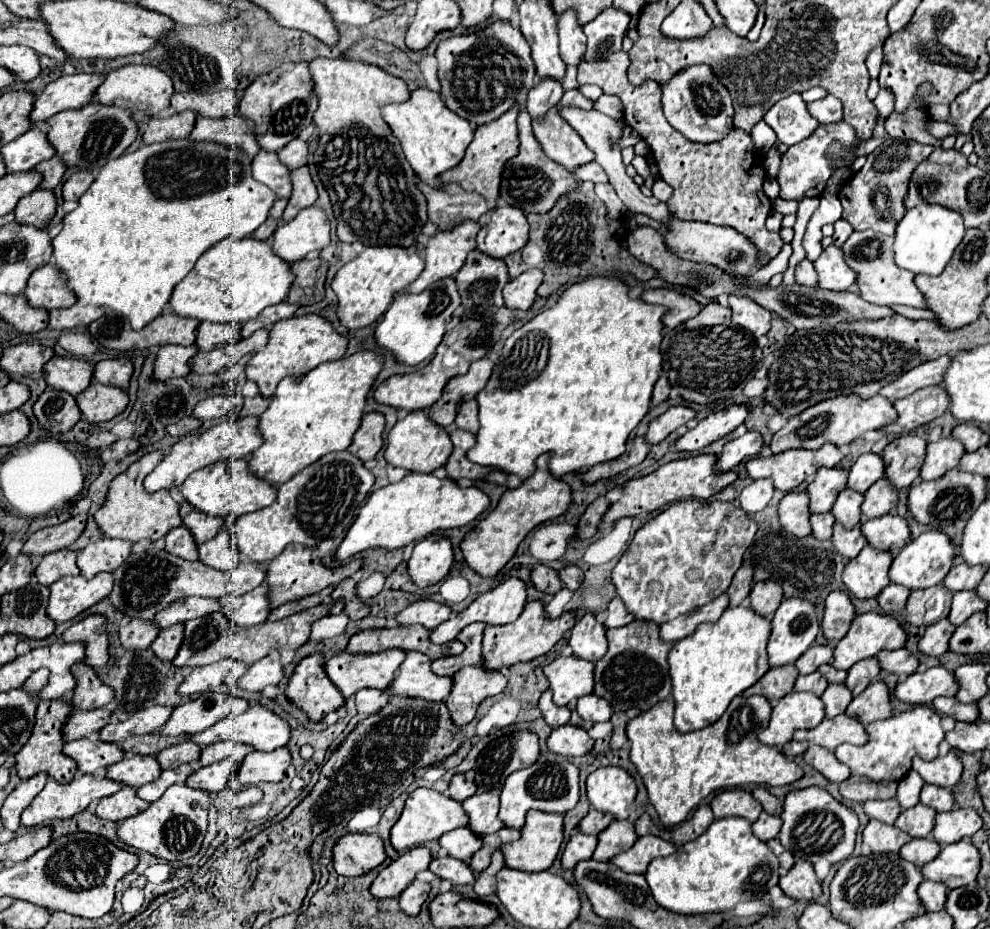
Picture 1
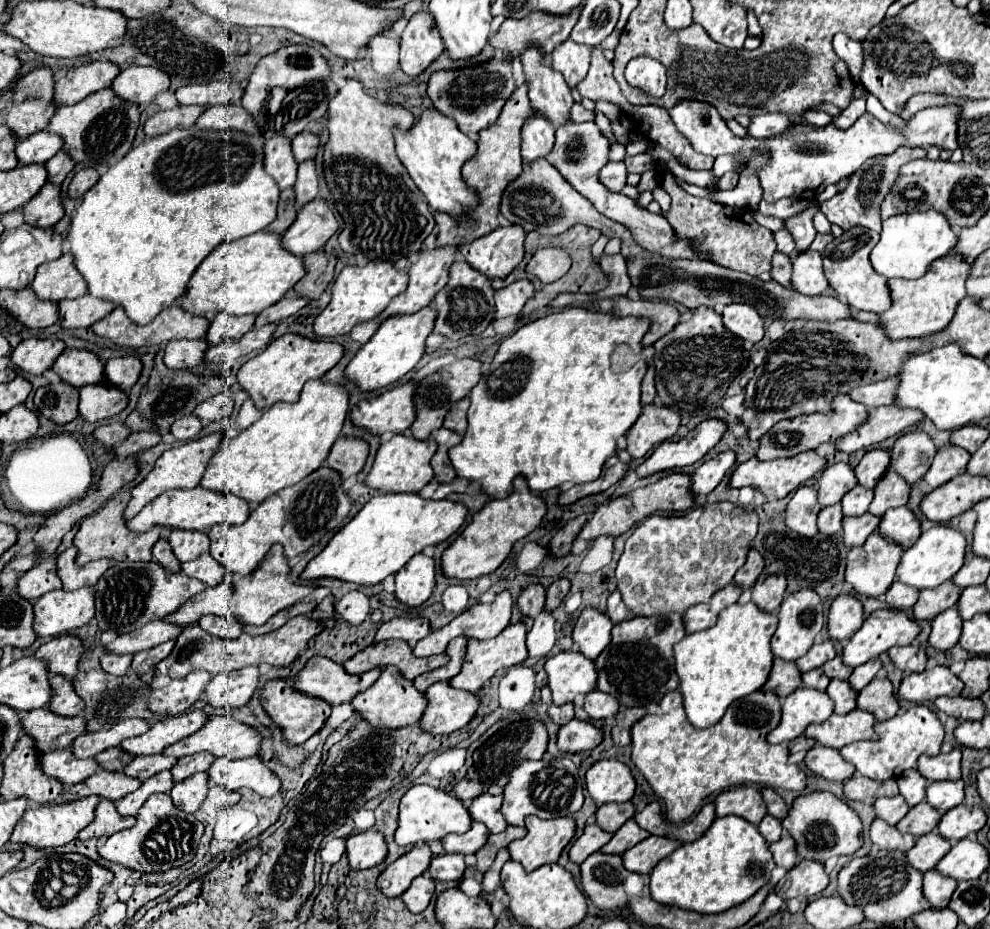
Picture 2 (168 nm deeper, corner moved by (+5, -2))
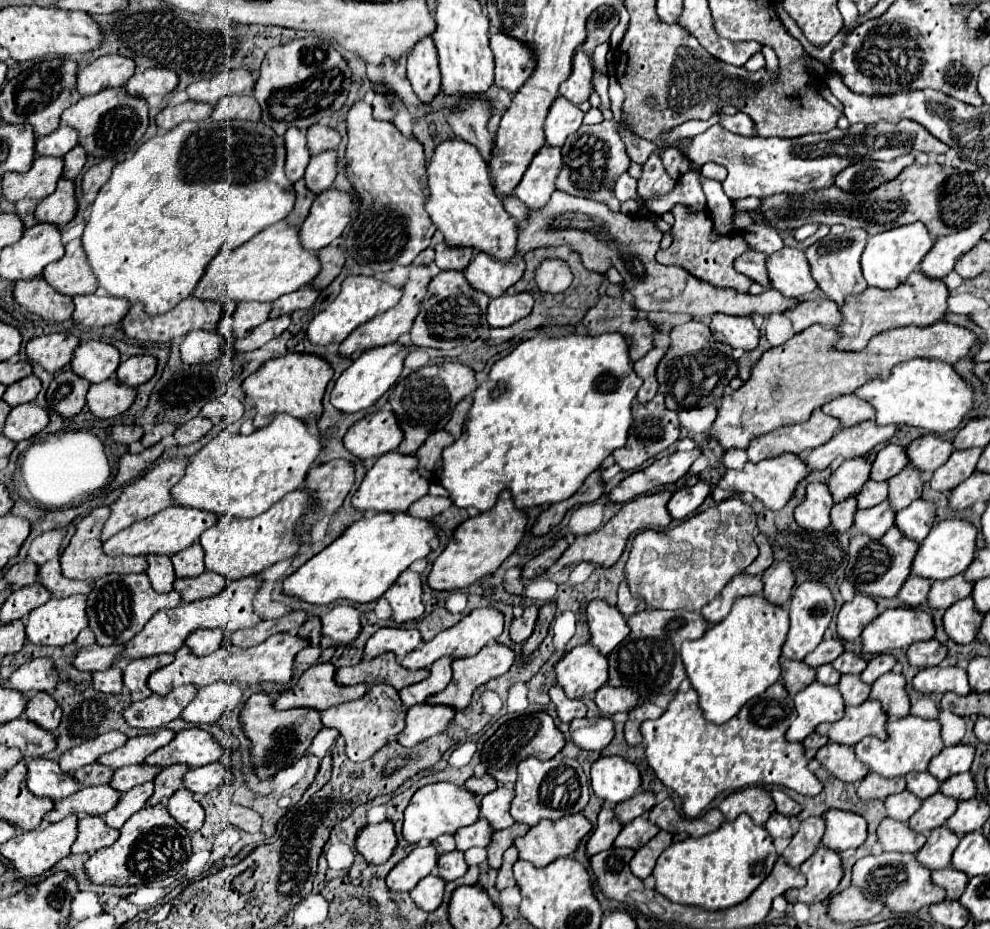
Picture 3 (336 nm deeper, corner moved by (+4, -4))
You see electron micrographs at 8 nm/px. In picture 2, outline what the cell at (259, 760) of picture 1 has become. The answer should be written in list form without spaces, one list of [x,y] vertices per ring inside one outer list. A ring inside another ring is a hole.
[[[261,756],[243,758],[243,760],[229,760],[217,758],[209,768],[211,784],[221,784],[227,790],[251,788],[261,796],[275,796],[281,788],[281,780],[273,770],[269,770]]]

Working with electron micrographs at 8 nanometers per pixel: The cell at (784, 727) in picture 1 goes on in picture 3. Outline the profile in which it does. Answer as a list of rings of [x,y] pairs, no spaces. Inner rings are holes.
[[[812,682],[794,696],[798,718],[786,732],[786,740],[802,742],[822,722],[836,722],[842,718],[844,700],[836,686]]]

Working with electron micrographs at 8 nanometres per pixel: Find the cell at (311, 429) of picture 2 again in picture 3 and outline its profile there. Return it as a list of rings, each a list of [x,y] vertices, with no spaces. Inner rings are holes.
[[[280,414],[266,428],[250,436],[220,432],[200,452],[196,452],[184,478],[170,488],[174,506],[198,508],[218,516],[254,518],[276,504],[284,494],[304,486],[306,474],[322,450],[322,438],[308,434],[302,420]]]

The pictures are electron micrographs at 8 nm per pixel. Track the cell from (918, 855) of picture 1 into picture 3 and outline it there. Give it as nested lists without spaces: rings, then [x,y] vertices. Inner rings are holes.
[[[938,826],[930,832],[924,848],[916,854],[916,858],[920,864],[924,864],[930,870],[946,868],[950,866],[952,852],[958,846],[958,840],[960,836],[954,834],[948,826]]]

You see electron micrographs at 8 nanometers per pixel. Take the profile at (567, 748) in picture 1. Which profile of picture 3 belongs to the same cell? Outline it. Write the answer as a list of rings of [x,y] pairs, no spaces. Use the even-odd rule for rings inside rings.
[[[578,718],[570,722],[570,736],[578,748],[602,750],[614,738],[614,722],[610,718]]]

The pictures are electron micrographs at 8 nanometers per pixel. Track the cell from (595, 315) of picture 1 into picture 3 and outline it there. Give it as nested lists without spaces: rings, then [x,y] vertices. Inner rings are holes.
[[[538,334],[498,360],[488,380],[474,392],[474,404],[462,436],[442,452],[440,484],[450,492],[454,506],[472,506],[478,512],[490,510],[498,494],[506,488],[512,492],[518,510],[562,502],[576,494],[582,482],[600,468],[604,458],[626,444],[632,424],[630,408],[640,386],[642,378],[638,378],[630,366],[628,344],[622,334],[568,334],[554,340]]]

